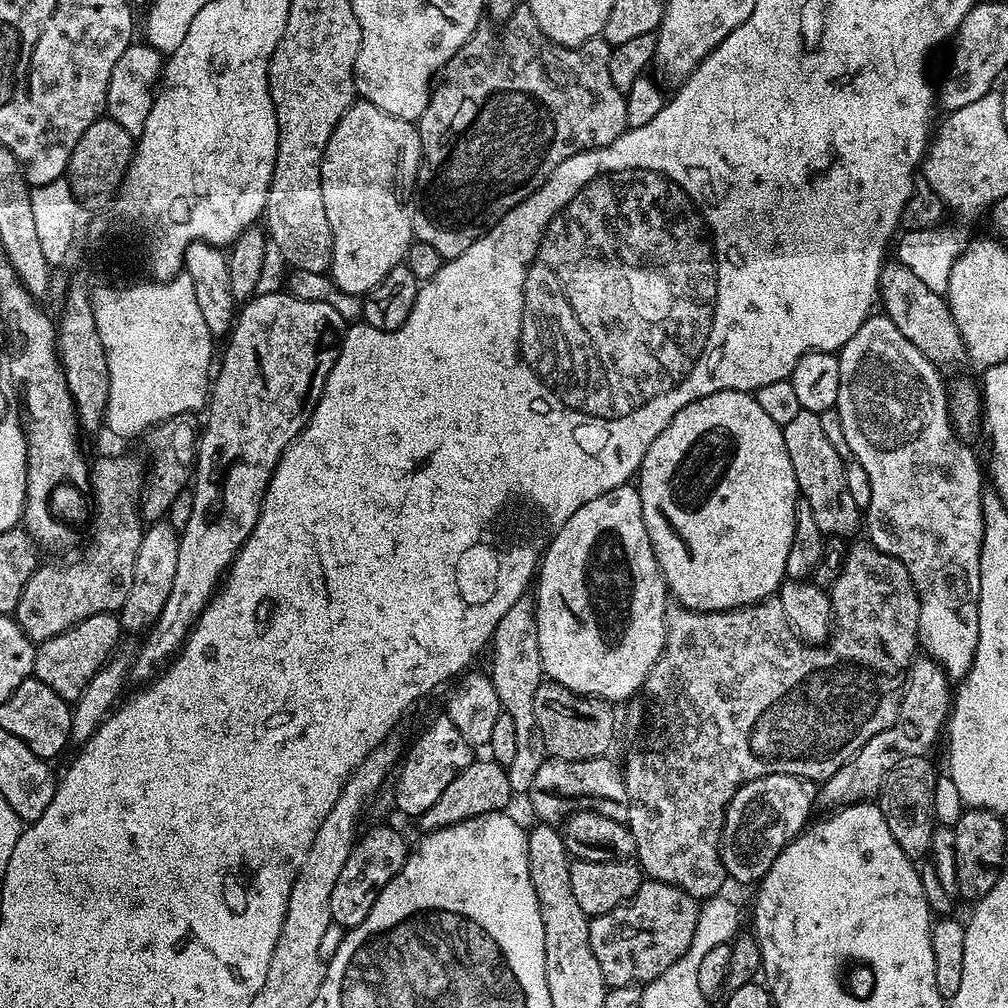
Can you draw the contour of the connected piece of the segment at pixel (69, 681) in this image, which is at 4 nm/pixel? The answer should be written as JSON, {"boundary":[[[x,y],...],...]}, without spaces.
{"boundary":[[[111,612],[94,614],[94,618],[78,622],[70,630],[39,644],[34,658],[35,679],[46,682],[46,686],[50,686],[50,690],[54,690],[54,694],[63,700],[75,702],[82,690],[86,690],[90,678],[94,678],[100,667],[112,659],[120,636],[122,629],[119,615]]]}

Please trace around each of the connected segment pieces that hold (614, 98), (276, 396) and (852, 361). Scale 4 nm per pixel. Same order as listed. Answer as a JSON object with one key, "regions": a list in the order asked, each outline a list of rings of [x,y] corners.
{"regions":[[[[521,6],[510,14],[510,18],[499,25],[496,33],[492,33],[487,26],[476,29],[476,35],[471,36],[461,48],[446,62],[442,69],[442,79],[433,87],[432,95],[428,97],[428,105],[418,121],[420,129],[420,165],[416,175],[416,190],[414,193],[414,207],[412,209],[412,235],[416,240],[426,242],[426,246],[434,246],[438,254],[451,258],[462,254],[462,250],[470,250],[470,246],[479,236],[484,236],[507,212],[518,206],[534,190],[538,190],[558,170],[566,158],[579,152],[589,152],[591,148],[601,148],[618,139],[622,133],[629,129],[626,122],[626,96],[625,93],[614,86],[610,78],[610,54],[613,45],[602,38],[587,40],[576,48],[567,48],[555,44],[534,22],[534,14],[527,6]]],[[[287,290],[261,292],[253,295],[251,299],[237,311],[236,319],[226,338],[226,343],[228,343],[228,345],[224,348],[224,357],[222,357],[221,360],[219,357],[218,367],[215,369],[214,379],[210,384],[210,399],[206,404],[208,421],[202,424],[202,431],[198,436],[196,463],[194,465],[194,483],[190,488],[192,494],[190,522],[186,522],[186,526],[179,533],[178,570],[174,570],[174,586],[170,590],[170,598],[166,598],[166,606],[162,606],[162,614],[156,619],[155,624],[152,625],[150,631],[147,633],[147,636],[149,635],[148,641],[145,642],[140,653],[137,654],[136,660],[134,656],[130,664],[135,679],[137,676],[140,682],[151,681],[153,677],[157,675],[158,670],[167,668],[173,657],[183,649],[184,639],[188,636],[189,632],[196,627],[196,621],[199,620],[202,610],[207,606],[209,600],[212,599],[214,593],[217,591],[226,569],[231,565],[240,547],[250,538],[250,534],[254,530],[254,526],[260,517],[260,507],[264,501],[264,495],[268,489],[270,478],[276,469],[276,464],[282,458],[284,451],[290,446],[290,442],[294,442],[296,435],[307,426],[308,419],[312,417],[312,411],[316,408],[316,404],[324,392],[326,378],[330,374],[330,370],[334,366],[334,362],[340,353],[340,343],[344,340],[345,331],[346,321],[342,318],[342,314],[338,314],[338,310],[334,310],[334,306],[330,306],[326,302],[303,300],[302,298],[292,295],[292,293]]],[[[873,314],[867,317],[862,326],[858,326],[858,330],[854,334],[854,338],[850,338],[846,342],[846,346],[840,349],[838,353],[840,357],[840,381],[838,382],[838,398],[836,399],[836,413],[838,418],[842,422],[842,434],[846,434],[846,443],[850,445],[850,450],[858,458],[858,462],[862,462],[862,470],[866,470],[866,478],[870,478],[870,506],[866,510],[866,536],[867,539],[872,541],[874,546],[878,546],[878,550],[882,550],[886,554],[890,554],[894,558],[898,558],[898,562],[902,562],[902,566],[906,566],[906,570],[910,574],[910,578],[914,582],[916,587],[916,593],[920,599],[920,635],[918,637],[918,644],[921,649],[932,659],[939,662],[942,666],[942,670],[948,676],[949,681],[959,682],[963,680],[965,674],[970,670],[970,666],[974,662],[974,654],[978,648],[978,598],[980,597],[980,551],[982,550],[982,534],[984,533],[984,527],[982,526],[982,502],[980,501],[982,495],[982,487],[980,488],[980,464],[976,461],[976,456],[967,448],[965,441],[961,437],[956,435],[956,429],[952,427],[952,419],[948,413],[948,389],[945,381],[940,381],[942,372],[939,367],[933,365],[922,354],[922,351],[918,350],[914,346],[913,342],[907,341],[905,335],[898,330],[897,326],[894,326],[890,317],[885,314]]]]}

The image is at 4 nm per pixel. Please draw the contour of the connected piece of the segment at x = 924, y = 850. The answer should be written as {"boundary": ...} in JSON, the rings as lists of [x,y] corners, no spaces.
{"boundary":[[[928,756],[906,758],[897,768],[890,770],[878,797],[882,818],[886,818],[890,834],[894,834],[894,842],[898,842],[898,846],[902,846],[914,862],[923,861],[931,853],[932,835],[938,827],[934,814],[934,786],[938,769],[930,761]]]}

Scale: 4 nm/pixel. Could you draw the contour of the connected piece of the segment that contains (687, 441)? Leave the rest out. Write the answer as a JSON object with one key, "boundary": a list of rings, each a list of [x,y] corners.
{"boundary":[[[722,390],[690,402],[690,406],[682,406],[682,410],[674,414],[666,430],[662,430],[662,434],[658,434],[654,442],[650,442],[650,450],[646,450],[646,458],[642,458],[638,487],[642,498],[642,518],[646,522],[646,534],[650,534],[656,561],[675,603],[689,612],[725,612],[731,608],[745,608],[747,604],[759,604],[761,600],[775,597],[779,593],[780,585],[786,579],[786,557],[790,554],[790,542],[794,540],[796,502],[801,499],[801,494],[798,482],[794,478],[790,454],[786,454],[784,429],[763,412],[753,393]]]}

